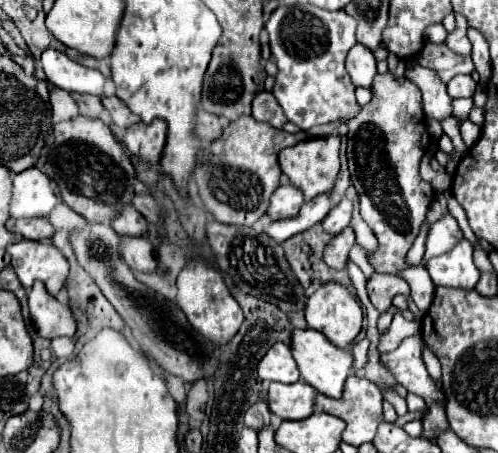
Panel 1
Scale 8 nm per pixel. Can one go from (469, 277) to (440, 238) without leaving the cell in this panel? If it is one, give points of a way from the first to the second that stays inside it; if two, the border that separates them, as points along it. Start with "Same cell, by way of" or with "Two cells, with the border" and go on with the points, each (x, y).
Two cells, with the border (426, 267), (427, 264), (434, 257), (439, 257), (444, 253), (447, 253), (449, 250), (452, 250), (464, 238)

